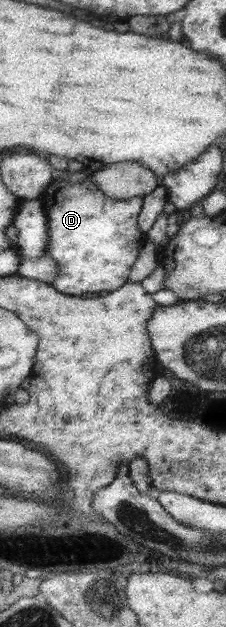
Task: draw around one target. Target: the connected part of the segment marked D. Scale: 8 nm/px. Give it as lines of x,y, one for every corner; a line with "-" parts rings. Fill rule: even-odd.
88,178
79,183
66,179
54,179
46,190
43,201
50,218
50,246
47,255
59,262
60,275
53,286
63,294
83,297
89,292
119,290
130,280
133,267
139,259
147,236
141,230
139,217
143,210
144,197
127,200
109,198

